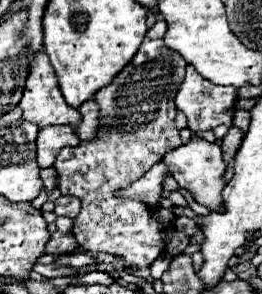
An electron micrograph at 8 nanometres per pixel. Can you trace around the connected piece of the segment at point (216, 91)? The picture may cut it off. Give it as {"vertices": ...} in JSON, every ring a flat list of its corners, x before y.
{"vertices":[[187,66,185,80,175,96,175,106,187,116,189,130,199,132,199,130,213,130,221,124,231,128,235,114,235,100,237,100,237,90,233,86,215,86,209,80,205,80,193,66]]}

